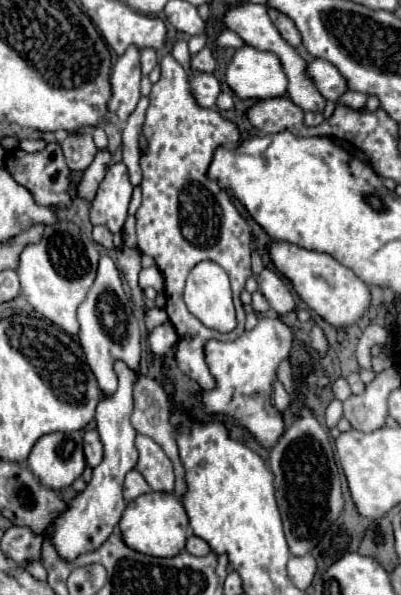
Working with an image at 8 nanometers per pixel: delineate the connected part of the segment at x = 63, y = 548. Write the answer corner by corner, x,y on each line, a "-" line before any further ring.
115,363
115,373
119,377
119,387
115,395
103,397
95,421
97,421
97,431
101,435
103,447
105,447
105,457
103,461
95,467
93,479
89,481
87,489
79,493
71,503
69,509
59,515
53,523
53,545
59,551
59,555
67,561
75,559
81,553
93,551
99,547
117,527
123,509
125,509
125,499
121,495
123,489
123,479
125,473
131,471
137,463
137,449
135,449
135,429
131,425
131,411
133,411
133,385
135,385
135,373
125,365
125,363

